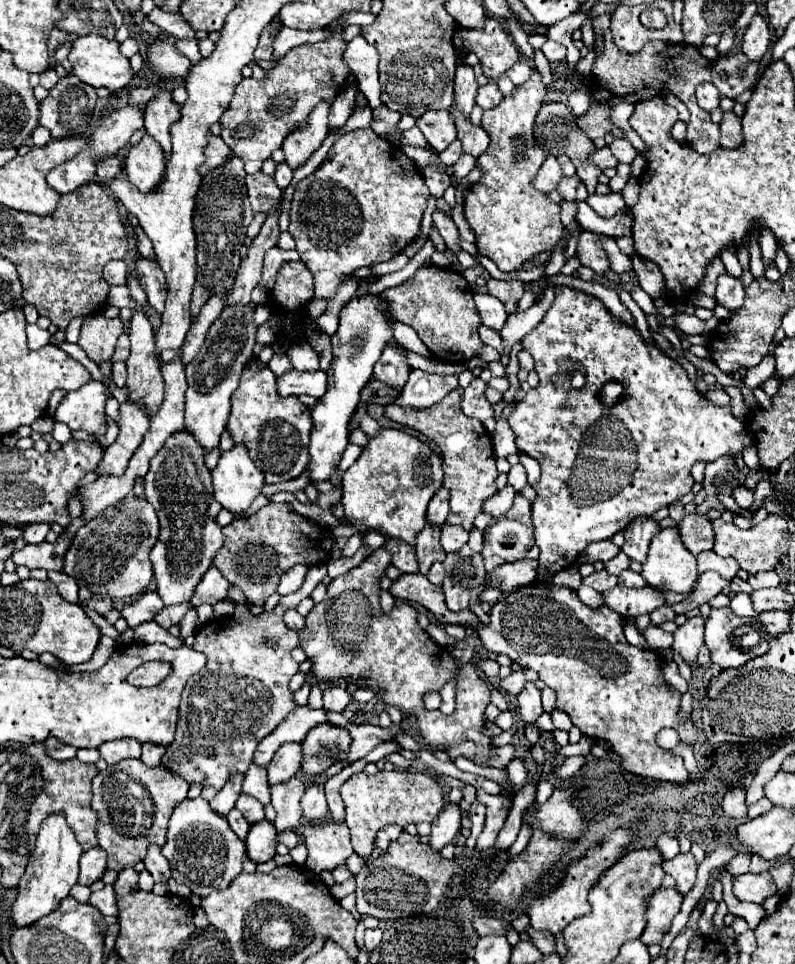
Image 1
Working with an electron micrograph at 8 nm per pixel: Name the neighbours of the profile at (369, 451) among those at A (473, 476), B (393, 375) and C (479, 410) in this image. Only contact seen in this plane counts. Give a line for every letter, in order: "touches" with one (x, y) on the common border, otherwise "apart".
A: touches (442, 469)
B: apart
C: apart

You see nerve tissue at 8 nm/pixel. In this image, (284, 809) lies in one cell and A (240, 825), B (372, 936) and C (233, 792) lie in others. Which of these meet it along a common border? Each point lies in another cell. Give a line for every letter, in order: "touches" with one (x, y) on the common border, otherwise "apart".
A: apart
B: apart
C: apart

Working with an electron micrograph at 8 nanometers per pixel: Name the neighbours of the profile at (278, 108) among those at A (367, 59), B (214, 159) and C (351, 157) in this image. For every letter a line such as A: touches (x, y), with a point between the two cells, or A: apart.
A: touches (344, 59)
B: touches (227, 144)
C: apart

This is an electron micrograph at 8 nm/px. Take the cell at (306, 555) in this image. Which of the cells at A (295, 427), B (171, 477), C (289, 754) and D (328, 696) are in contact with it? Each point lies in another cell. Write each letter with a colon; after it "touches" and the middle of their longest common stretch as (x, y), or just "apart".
A: apart
B: touches (221, 546)
C: apart
D: apart

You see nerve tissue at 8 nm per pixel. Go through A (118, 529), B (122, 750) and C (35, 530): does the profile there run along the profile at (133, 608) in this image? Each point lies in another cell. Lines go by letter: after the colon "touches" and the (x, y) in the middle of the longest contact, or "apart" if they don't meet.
A: touches (137, 596)
B: apart
C: apart

